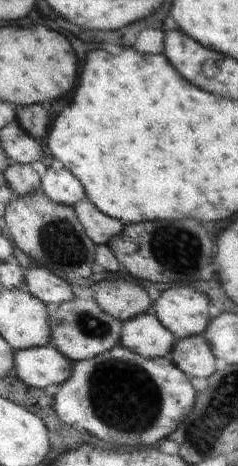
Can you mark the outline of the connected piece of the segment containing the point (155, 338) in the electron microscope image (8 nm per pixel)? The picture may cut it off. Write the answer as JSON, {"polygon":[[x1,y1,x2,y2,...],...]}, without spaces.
{"polygon":[[153,312,123,322,120,344,145,358,169,357,175,342]]}

